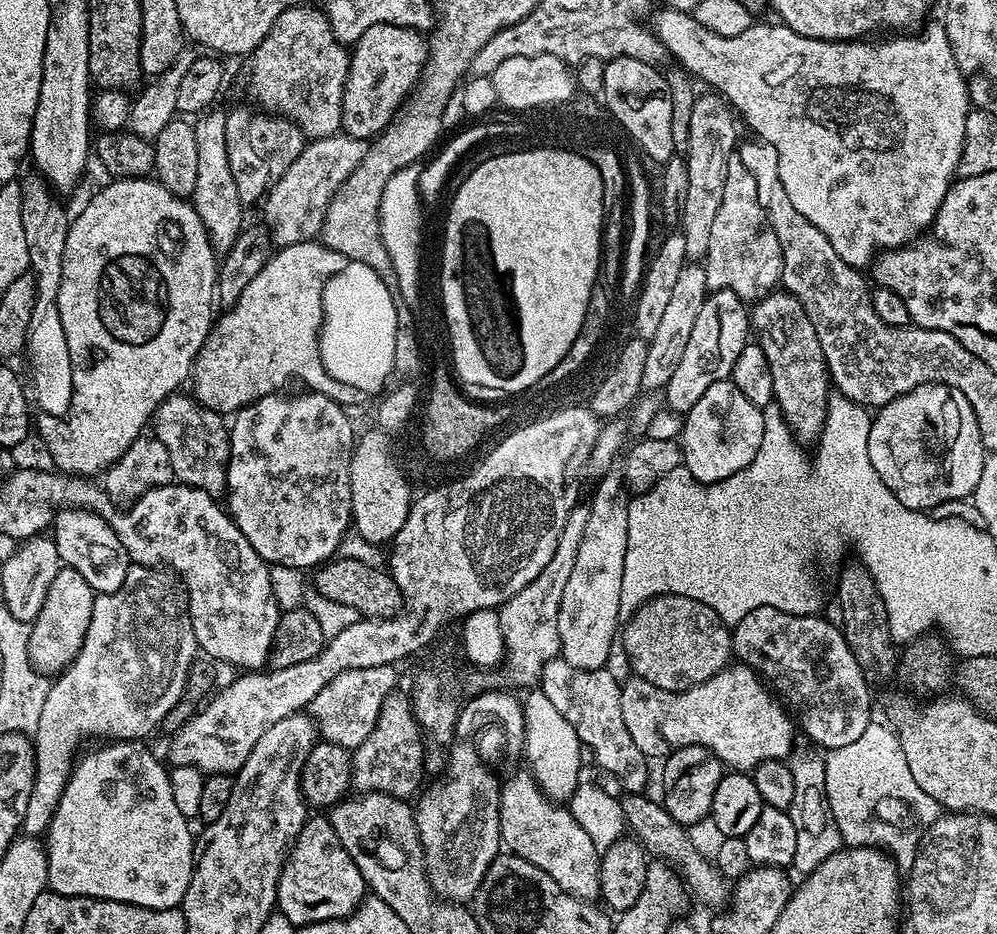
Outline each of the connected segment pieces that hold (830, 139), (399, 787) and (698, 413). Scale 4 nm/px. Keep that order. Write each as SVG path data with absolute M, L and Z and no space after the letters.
M661 7L655 13L656 21L651 21L650 27L662 42L665 53L676 58L675 62L684 69L690 77L697 81L705 80L709 89L715 90L738 113L739 119L753 128L759 139L770 142L774 150L778 150L778 175L782 178L782 186L790 202L794 202L794 210L806 218L834 246L838 258L850 267L864 270L875 261L881 250L903 248L913 240L925 235L931 228L938 210L948 193L948 187L954 183L956 167L962 158L962 146L966 138L966 118L970 111L968 97L968 80L966 74L954 62L954 50L950 46L950 38L946 38L943 23L925 23L915 34L892 34L889 40L880 38L861 38L858 40L819 40L806 38L785 24L760 24L754 22L750 30L742 30L742 34L734 34L734 38L722 38L722 34L714 34L714 30L706 30L692 16L691 12L679 12L676 9Z
M393 694L386 698L382 710L378 714L376 729L351 753L352 771L350 773L351 783L357 793L385 792L387 796L399 796L401 798L411 797L411 792L420 784L420 779L425 779L424 754L425 741L422 739L422 729L417 723L412 712L412 704L407 695Z
M731 379L714 382L714 386L710 386L710 390L706 390L706 394L702 394L702 398L698 398L698 402L694 402L692 409L683 417L683 467L688 468L692 477L703 484L722 482L738 474L738 470L748 467L754 454L758 454L758 446L762 446L763 429L763 411L753 406L750 398L746 398L746 394L742 394L742 390L738 390Z

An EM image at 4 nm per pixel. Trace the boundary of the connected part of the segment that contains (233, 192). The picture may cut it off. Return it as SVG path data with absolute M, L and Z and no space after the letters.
M205 111L194 124L198 144L198 186L194 186L190 203L206 226L212 247L223 254L241 234L245 209L238 198L238 186L234 186L234 174L230 174L230 157L226 154L226 115L216 111Z

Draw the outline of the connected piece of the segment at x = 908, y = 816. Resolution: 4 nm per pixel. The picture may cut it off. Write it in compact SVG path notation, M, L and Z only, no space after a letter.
M857 738L846 746L831 749L823 757L823 762L827 808L832 824L840 831L841 841L850 848L879 848L891 855L897 869L911 868L925 830L942 815L942 809L938 801L930 798L930 794L926 794L926 790L914 782L914 774L910 774L906 758L900 760L900 756L896 756L896 748L892 748L892 752L888 752L888 748L860 748Z

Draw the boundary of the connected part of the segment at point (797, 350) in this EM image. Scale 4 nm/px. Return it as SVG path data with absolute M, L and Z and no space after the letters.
M773 290L751 305L750 328L755 343L760 345L762 354L766 354L766 362L770 364L775 407L780 409L780 415L797 441L804 446L811 445L819 440L820 431L824 429L830 395L828 363L824 360L822 342L818 342L814 322L810 322L798 298L783 290Z

